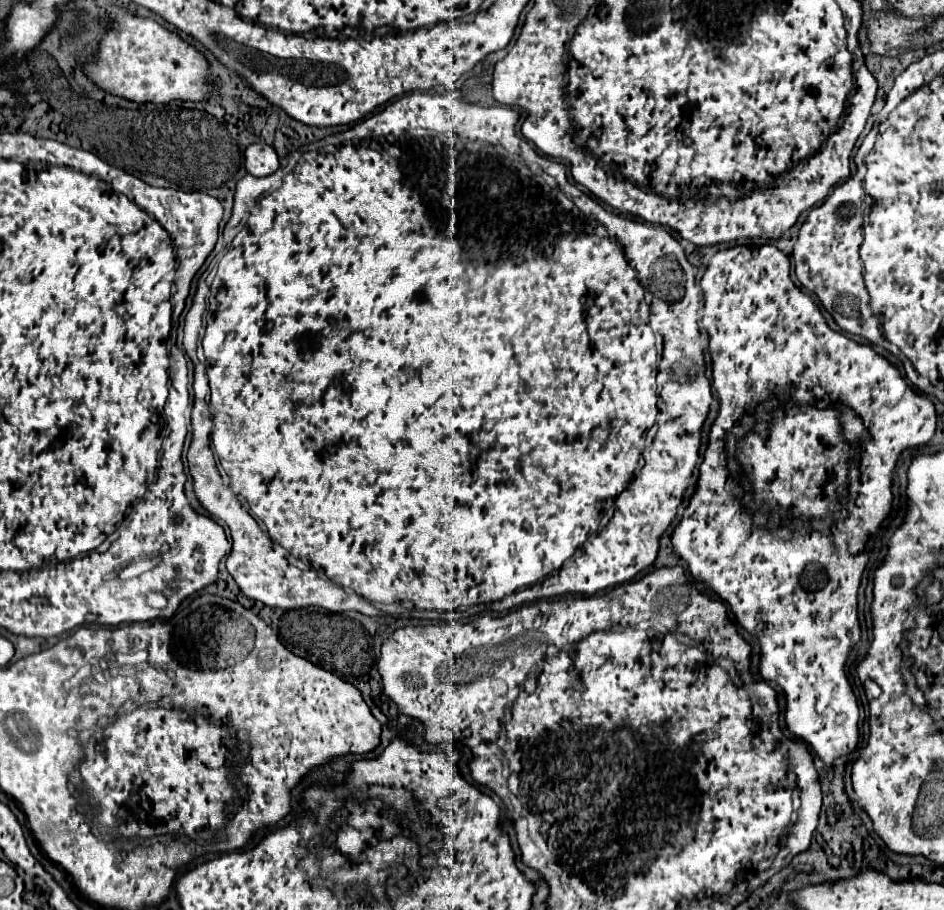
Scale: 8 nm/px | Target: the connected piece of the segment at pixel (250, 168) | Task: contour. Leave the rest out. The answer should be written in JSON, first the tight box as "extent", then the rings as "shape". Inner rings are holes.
{"extent":[245,143,279,177],"shape":[[[253,143],[245,149],[245,169],[253,177],[267,177],[279,169],[279,157],[267,143]]]}

